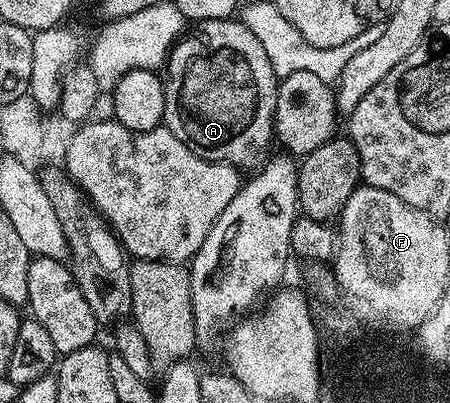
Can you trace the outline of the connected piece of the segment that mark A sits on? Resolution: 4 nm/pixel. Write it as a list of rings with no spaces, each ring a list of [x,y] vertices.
[[[241,19],[204,20],[195,28],[198,28],[195,32],[187,31],[175,43],[174,47],[170,49],[169,57],[164,65],[164,87],[166,89],[164,126],[169,132],[176,134],[176,138],[180,138],[180,142],[184,142],[184,146],[188,146],[188,150],[192,150],[192,154],[196,154],[200,158],[215,160],[218,164],[230,164],[239,170],[257,169],[267,159],[268,153],[271,151],[271,149],[269,150],[270,140],[272,144],[275,139],[274,111],[276,110],[276,94],[280,78],[272,70],[272,62],[268,62],[268,53],[264,51],[264,46],[260,46],[260,38],[256,38],[256,34],[252,34],[252,30],[248,30],[248,26],[244,26]]]

